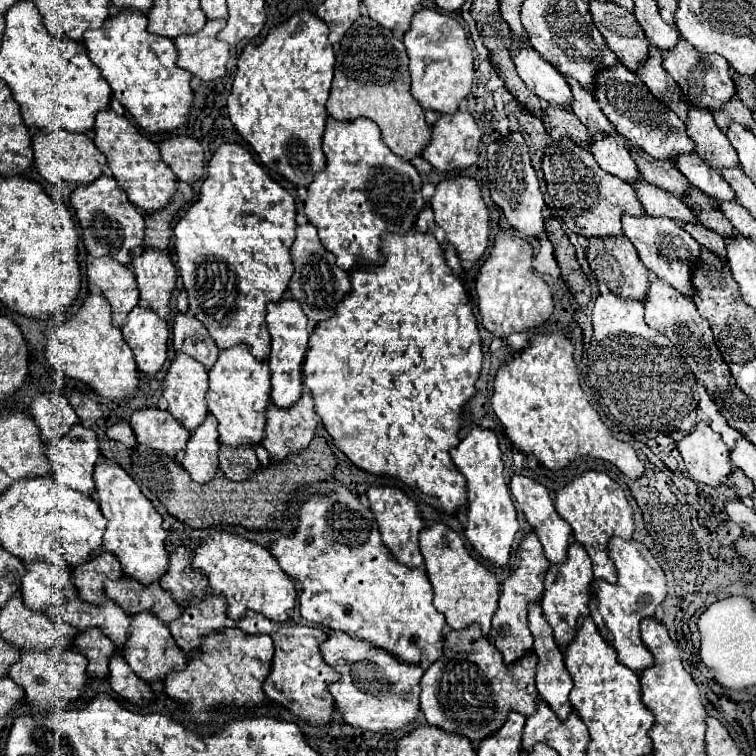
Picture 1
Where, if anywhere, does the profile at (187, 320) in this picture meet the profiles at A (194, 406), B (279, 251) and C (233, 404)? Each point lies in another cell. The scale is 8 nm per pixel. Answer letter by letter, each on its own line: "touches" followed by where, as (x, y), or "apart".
A: touches (193, 357)
B: touches (206, 328)
C: touches (215, 360)

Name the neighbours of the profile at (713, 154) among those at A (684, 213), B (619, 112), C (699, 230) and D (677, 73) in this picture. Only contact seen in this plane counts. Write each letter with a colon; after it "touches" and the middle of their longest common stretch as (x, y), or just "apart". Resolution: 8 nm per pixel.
A: apart
B: touches (690, 138)
C: apart
D: touches (701, 108)

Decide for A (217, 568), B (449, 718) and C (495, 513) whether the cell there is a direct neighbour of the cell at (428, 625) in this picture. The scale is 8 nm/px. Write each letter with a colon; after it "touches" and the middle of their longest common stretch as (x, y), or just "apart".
A: touches (280, 565)
B: touches (442, 647)
C: apart

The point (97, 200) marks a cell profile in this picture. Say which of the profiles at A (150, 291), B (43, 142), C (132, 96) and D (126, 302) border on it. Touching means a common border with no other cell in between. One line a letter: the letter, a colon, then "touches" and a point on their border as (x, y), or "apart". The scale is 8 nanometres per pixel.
A: touches (135, 255)
B: touches (91, 181)
C: apart
D: touches (110, 257)

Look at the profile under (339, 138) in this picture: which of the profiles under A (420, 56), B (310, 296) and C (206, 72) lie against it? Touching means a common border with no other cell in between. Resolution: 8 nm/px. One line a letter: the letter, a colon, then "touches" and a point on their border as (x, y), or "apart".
A: apart
B: touches (326, 248)
C: apart

